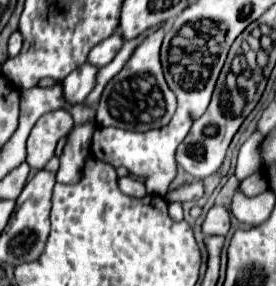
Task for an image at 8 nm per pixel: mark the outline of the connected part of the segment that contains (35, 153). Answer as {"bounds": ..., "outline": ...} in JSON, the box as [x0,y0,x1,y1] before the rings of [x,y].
{"bounds":[26,110,64,170],"outline":[[[52,110],[34,124],[28,142],[26,142],[26,162],[34,170],[42,170],[44,164],[52,158],[56,142],[64,138],[64,110]]]}

